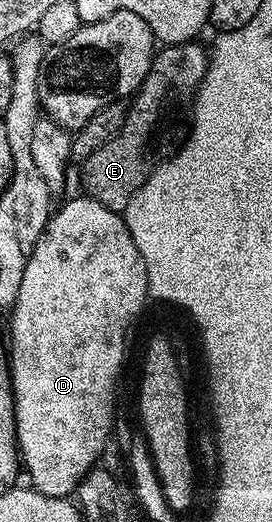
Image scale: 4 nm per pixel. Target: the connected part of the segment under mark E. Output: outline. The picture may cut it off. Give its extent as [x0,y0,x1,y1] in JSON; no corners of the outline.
[83,41,210,213]

